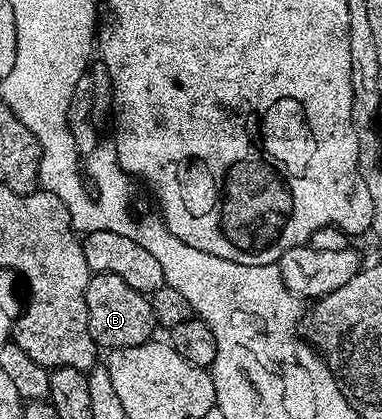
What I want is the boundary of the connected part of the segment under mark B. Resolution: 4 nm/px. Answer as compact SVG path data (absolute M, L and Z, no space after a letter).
M94 272L87 282L87 322L91 338L105 350L139 346L154 339L153 328L158 327L153 307L146 293L135 290L115 274Z

